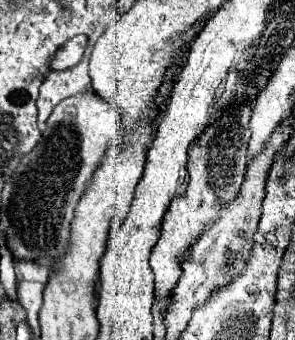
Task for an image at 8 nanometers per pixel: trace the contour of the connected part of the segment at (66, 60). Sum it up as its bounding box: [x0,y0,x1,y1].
[49,36,87,70]

